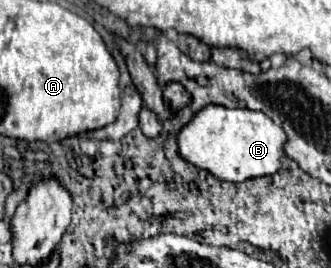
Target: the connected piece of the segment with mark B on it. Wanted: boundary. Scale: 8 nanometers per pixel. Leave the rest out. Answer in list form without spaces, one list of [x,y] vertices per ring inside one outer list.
[[[208,106],[202,108],[178,134],[178,152],[190,164],[212,172],[220,180],[244,182],[248,178],[272,176],[282,168],[286,132],[264,112],[248,108]]]

